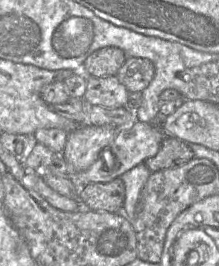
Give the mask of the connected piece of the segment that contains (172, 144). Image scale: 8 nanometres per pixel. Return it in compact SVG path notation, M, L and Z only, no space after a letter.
M165 135L158 153L154 157L146 159L144 163L153 173L181 166L194 157L190 143Z

